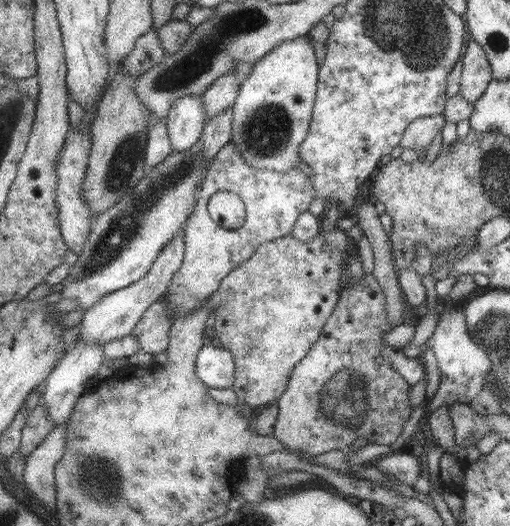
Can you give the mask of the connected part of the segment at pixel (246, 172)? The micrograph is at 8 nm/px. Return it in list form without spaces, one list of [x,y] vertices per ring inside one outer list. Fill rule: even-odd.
[[[237,148],[221,149],[208,168],[208,178],[200,192],[195,213],[184,227],[186,234],[186,257],[179,272],[174,274],[165,299],[173,320],[183,313],[192,313],[202,301],[217,292],[222,280],[240,264],[251,258],[261,243],[268,243],[287,236],[301,212],[306,212],[316,196],[307,174],[297,169],[275,172],[253,168],[246,163],[244,154]],[[223,190],[236,192],[245,201],[245,224],[238,229],[223,228],[214,221],[209,212],[210,198]]]

